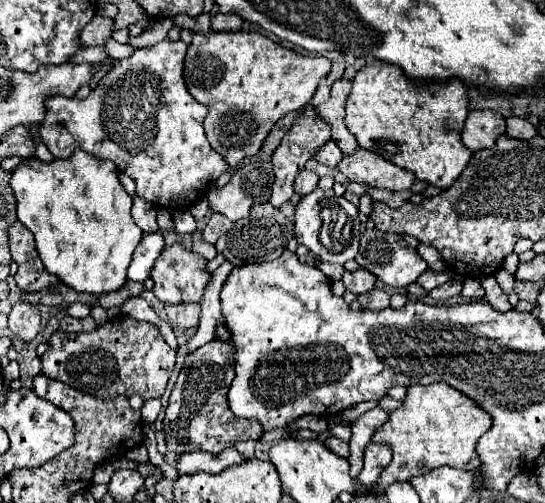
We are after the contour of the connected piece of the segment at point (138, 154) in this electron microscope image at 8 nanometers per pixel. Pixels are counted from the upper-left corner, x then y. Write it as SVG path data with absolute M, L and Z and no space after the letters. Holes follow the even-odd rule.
M165 39L151 49L147 47L135 49L127 59L119 61L119 67L115 61L115 67L99 81L99 85L85 99L63 97L63 95L47 97L45 103L47 115L39 123L41 141L57 159L67 159L77 147L91 153L97 159L109 159L117 165L121 173L127 173L135 181L137 195L143 197L145 201L153 203L155 207L187 209L209 189L209 183L217 181L219 175L227 171L227 163L217 151L211 149L211 145L205 139L203 121L207 115L207 105L191 99L191 93L185 87L183 81L185 53L187 45L183 41L173 43ZM65 129L73 137L73 143L63 149L59 147L59 137L63 135Z

